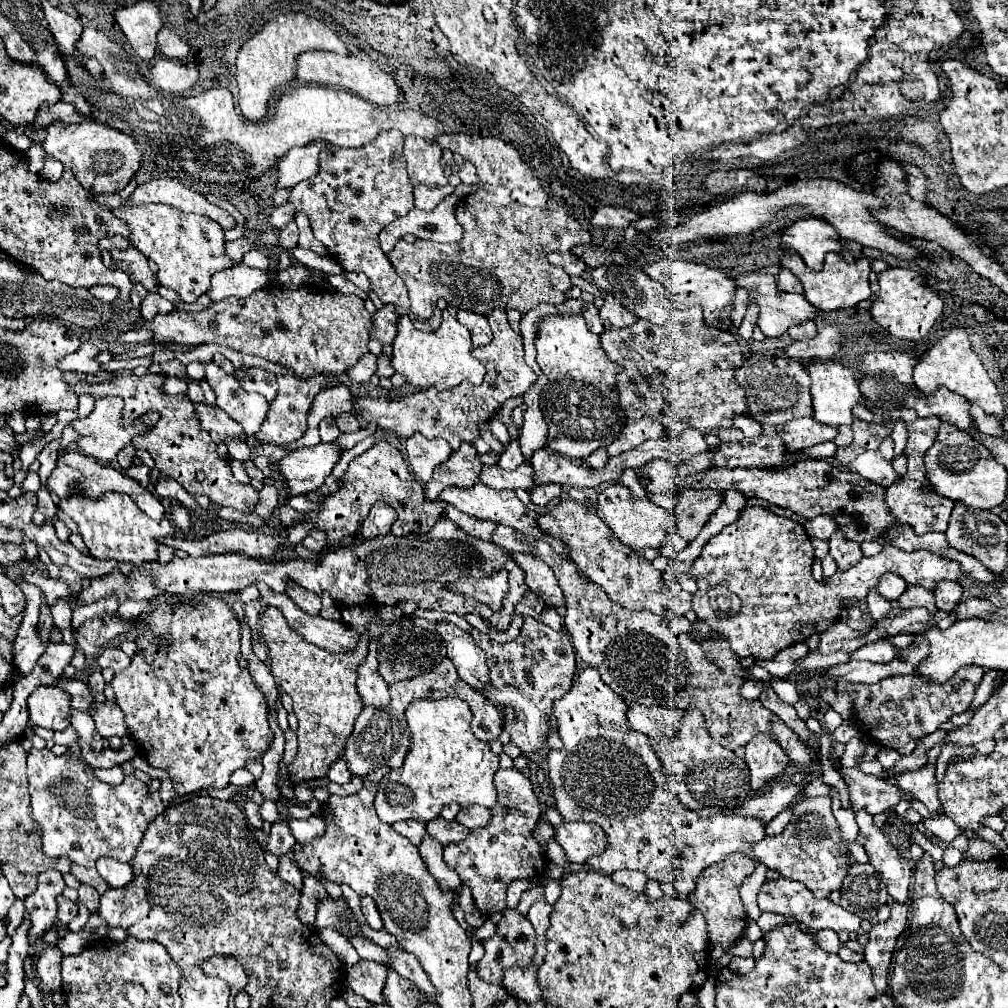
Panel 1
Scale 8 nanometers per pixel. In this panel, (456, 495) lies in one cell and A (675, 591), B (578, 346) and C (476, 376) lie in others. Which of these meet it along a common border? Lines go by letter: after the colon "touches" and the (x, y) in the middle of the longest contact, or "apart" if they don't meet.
A: touches (553, 536)
B: apart
C: apart

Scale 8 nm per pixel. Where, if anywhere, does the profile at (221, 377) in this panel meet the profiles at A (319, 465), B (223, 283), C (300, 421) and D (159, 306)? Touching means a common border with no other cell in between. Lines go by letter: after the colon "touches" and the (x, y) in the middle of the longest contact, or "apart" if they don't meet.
A: apart
B: apart
C: touches (264, 419)
D: apart

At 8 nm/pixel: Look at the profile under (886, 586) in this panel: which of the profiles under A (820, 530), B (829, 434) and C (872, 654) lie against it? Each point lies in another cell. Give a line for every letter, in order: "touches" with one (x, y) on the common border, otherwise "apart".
A: apart
B: apart
C: apart

